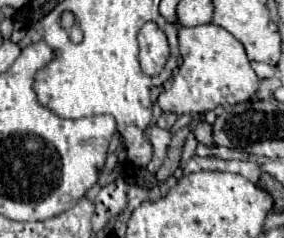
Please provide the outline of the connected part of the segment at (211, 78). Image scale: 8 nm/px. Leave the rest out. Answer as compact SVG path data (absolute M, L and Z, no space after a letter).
M213 23L199 25L193 29L179 29L179 51L183 63L179 65L177 75L171 81L171 87L159 95L159 107L163 111L181 113L205 113L217 105L229 103L237 105L251 99L259 91L261 79L249 65L243 45L227 33L223 27Z

